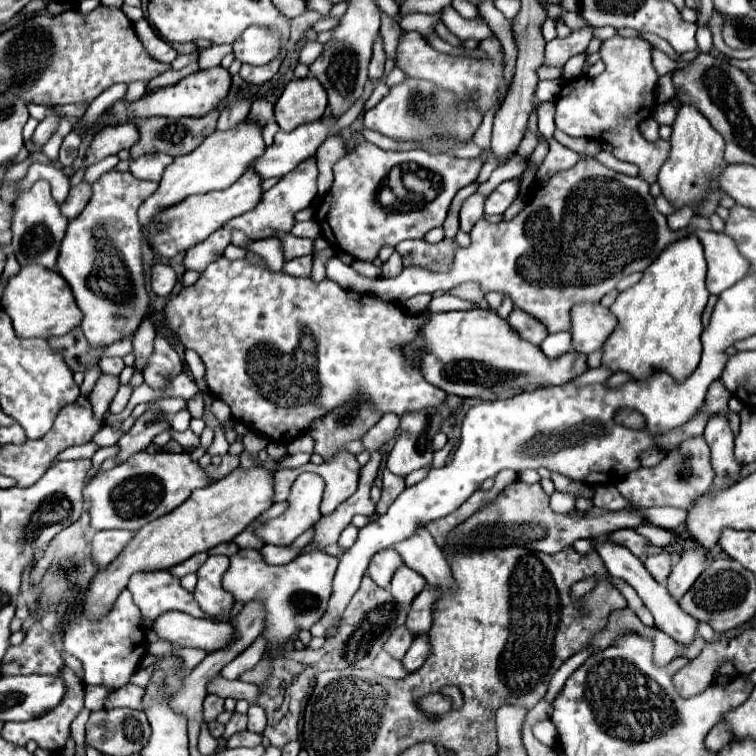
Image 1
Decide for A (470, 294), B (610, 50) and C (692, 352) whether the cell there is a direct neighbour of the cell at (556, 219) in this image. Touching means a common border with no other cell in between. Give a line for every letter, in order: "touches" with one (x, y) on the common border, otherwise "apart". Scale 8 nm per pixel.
A: touches (469, 281)
B: touches (643, 179)
C: touches (704, 257)

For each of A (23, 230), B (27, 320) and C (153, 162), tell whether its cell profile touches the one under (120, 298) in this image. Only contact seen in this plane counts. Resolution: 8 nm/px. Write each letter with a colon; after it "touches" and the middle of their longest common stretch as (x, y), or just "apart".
A: touches (60, 244)
B: touches (72, 293)
C: touches (140, 178)

